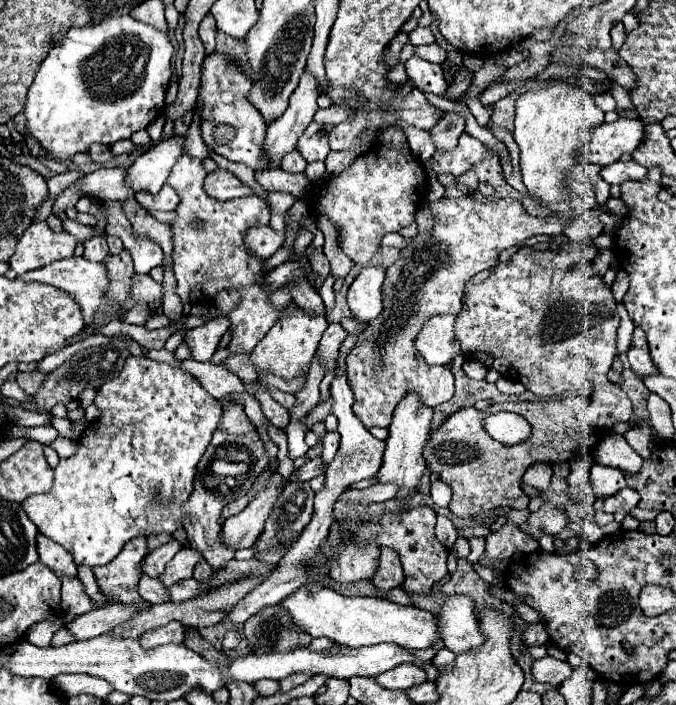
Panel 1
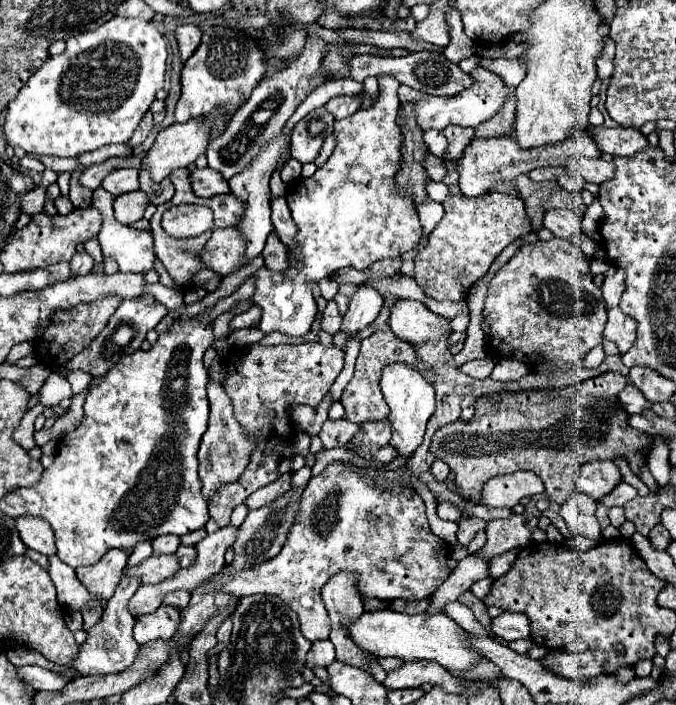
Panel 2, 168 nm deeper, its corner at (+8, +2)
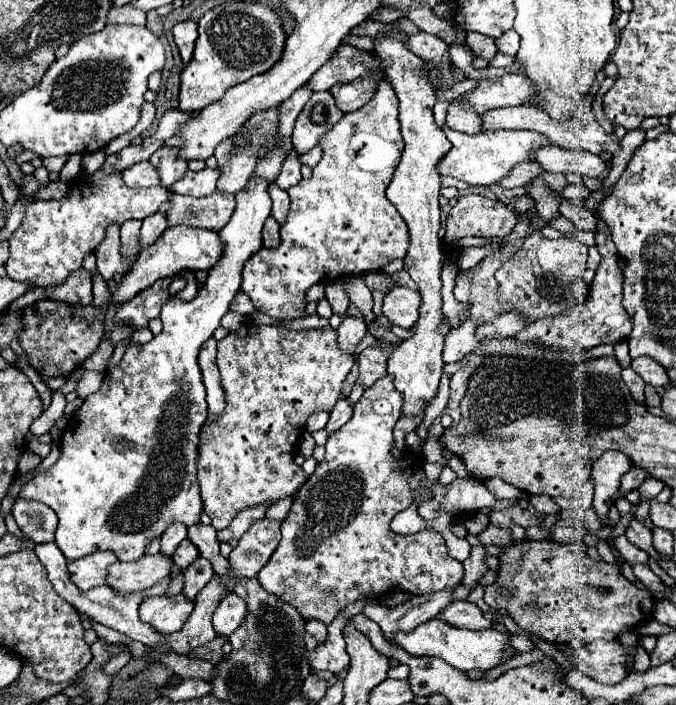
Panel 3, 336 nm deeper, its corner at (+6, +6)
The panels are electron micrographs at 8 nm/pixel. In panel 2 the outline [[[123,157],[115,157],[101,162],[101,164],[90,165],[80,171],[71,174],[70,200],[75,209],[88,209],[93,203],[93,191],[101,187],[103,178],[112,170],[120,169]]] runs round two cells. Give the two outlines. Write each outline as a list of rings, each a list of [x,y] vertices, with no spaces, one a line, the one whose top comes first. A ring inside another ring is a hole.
[[[115,157],[101,162],[101,164],[90,165],[81,170],[78,183],[84,185],[85,188],[95,191],[101,187],[101,182],[108,173],[112,172],[112,170],[120,169],[123,161],[123,157]]]
[[[74,171],[71,174],[69,197],[75,209],[88,209],[93,203],[93,190],[78,183],[79,175],[80,171]]]

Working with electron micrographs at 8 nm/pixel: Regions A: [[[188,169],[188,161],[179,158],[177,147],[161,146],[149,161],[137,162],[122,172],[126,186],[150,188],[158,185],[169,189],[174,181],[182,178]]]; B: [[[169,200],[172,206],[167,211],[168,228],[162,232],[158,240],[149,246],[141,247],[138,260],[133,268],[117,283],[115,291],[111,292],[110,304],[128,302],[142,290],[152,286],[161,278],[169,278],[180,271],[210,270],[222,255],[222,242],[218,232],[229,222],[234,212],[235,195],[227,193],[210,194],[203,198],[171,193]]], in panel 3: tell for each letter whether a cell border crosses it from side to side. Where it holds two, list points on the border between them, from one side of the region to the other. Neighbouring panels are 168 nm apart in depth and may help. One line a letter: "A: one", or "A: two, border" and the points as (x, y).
A: two, border (148, 161), (156, 167), (161, 184)
B: two, border (169, 227), (177, 223), (184, 223), (211, 229), (217, 233)

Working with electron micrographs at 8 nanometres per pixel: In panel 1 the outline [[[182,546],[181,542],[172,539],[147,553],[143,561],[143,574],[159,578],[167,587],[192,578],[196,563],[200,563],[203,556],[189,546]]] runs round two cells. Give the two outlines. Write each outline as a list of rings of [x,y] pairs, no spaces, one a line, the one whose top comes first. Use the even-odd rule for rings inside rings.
[[[172,539],[170,542],[153,550],[153,552],[147,553],[147,557],[143,561],[143,574],[151,576],[151,578],[159,578],[169,560],[174,558],[174,555],[182,546],[181,542]]]
[[[189,546],[181,547],[174,558],[169,560],[159,579],[165,586],[170,587],[182,580],[192,578],[196,563],[200,563],[200,560],[203,560],[200,552]]]

